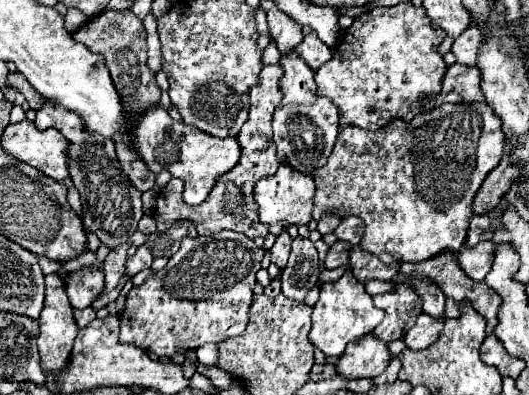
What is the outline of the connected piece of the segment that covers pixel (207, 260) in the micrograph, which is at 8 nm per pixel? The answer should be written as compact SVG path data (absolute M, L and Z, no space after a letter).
M236 231L182 239L178 253L170 259L168 267L152 273L140 287L130 289L126 297L126 309L120 315L120 341L134 343L136 347L154 353L156 357L170 357L174 353L198 349L204 343L220 343L228 337L242 335L248 323L248 309L254 299L252 291L262 257L264 249L256 247L252 239Z

